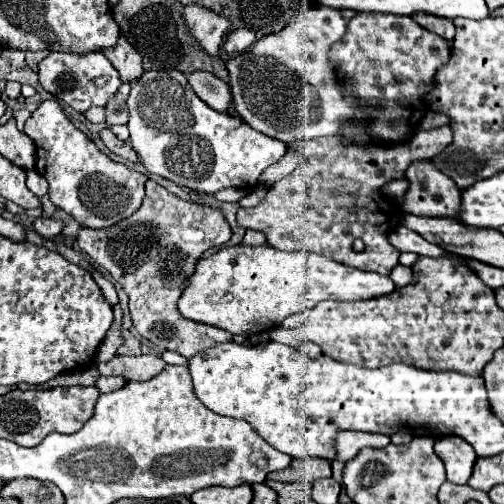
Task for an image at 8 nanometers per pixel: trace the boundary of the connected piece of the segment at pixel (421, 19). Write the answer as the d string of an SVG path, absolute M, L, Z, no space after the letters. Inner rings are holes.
M415 12L415 14L413 14L413 20L415 20L417 24L421 24L423 28L427 28L427 30L431 30L431 32L443 36L443 38L449 40L449 42L451 42L453 36L455 36L455 26L453 26L453 22L451 22L451 20L445 20L445 18L441 18L441 16L425 16L425 12Z

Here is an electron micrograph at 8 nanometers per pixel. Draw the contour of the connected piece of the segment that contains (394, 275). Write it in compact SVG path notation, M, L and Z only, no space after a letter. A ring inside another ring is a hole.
M397 264L397 268L393 268L393 272L391 272L391 280L401 288L401 286L409 284L409 280L413 280L413 270L409 266Z

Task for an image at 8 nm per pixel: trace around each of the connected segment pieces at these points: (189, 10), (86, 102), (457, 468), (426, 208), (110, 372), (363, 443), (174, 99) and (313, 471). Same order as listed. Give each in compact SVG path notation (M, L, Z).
M185 6L183 18L195 36L195 40L201 44L201 47L211 56L221 59L220 48L224 37L230 31L231 24L223 16L209 12L207 8L201 6Z
M51 52L39 64L39 82L47 92L81 114L91 106L105 106L121 86L121 78L103 52Z
M439 436L435 438L435 452L447 468L447 480L453 484L467 484L477 460L473 446L457 436Z
M429 160L413 162L407 172L411 186L403 200L405 212L457 218L457 212L461 212L461 190L449 176L439 172Z
M153 354L115 356L111 362L99 362L97 368L103 376L123 376L125 380L149 380L165 368L165 362Z
M341 432L341 436L337 436L335 460L349 462L361 448L385 448L390 442L389 436L377 432Z
M151 70L145 72L141 78L133 80L131 84L131 94L127 98L127 108L129 108L129 142L133 150L137 152L141 164L149 174L159 174L167 180L173 180L175 184L197 190L197 192L219 192L223 188L235 186L235 188L255 188L259 182L261 172L275 164L281 154L285 152L285 144L281 140L273 140L253 128L249 128L245 122L239 118L215 112L203 100L199 100L189 86L187 78L183 72L171 70L171 72L161 72L161 70Z
M293 458L289 468L269 472L269 480L281 480L281 482L297 482L307 480L313 482L317 478L331 476L331 462L321 458Z

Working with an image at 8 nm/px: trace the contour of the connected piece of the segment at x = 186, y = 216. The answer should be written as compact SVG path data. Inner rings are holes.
M149 180L145 186L143 206L131 218L119 222L117 226L103 228L103 230L81 228L79 236L77 236L81 252L85 252L97 266L105 268L113 276L113 280L123 286L125 294L129 296L129 312L131 312L133 326L137 328L137 332L143 338L157 344L159 348L175 350L175 352L183 354L185 358L191 358L201 350L207 350L207 348L213 348L227 340L233 340L233 334L229 334L225 330L185 320L177 308L177 300L181 298L181 292L189 284L189 278L193 276L201 254L207 252L209 248L223 246L227 240L229 240L229 224L219 210L213 210L213 208L197 204L197 202L181 200L179 196L171 194L169 190L165 190L163 186L159 186L153 180Z

